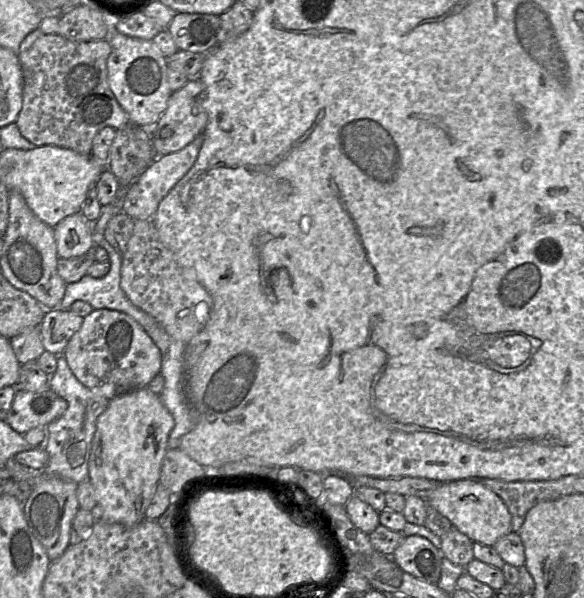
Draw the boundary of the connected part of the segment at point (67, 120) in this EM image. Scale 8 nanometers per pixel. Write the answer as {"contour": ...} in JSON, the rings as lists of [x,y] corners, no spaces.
{"contour":[[[39,28],[20,45],[23,71],[23,103],[16,125],[36,146],[54,145],[91,155],[96,134],[106,126],[120,129],[130,124],[107,79],[107,58],[111,45],[106,40],[71,41],[59,34],[45,34]]]}

